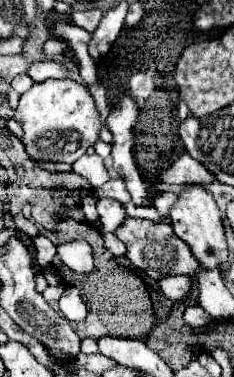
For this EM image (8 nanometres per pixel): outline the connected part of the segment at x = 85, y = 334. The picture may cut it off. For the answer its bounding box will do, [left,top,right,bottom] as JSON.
[38,218,156,340]

